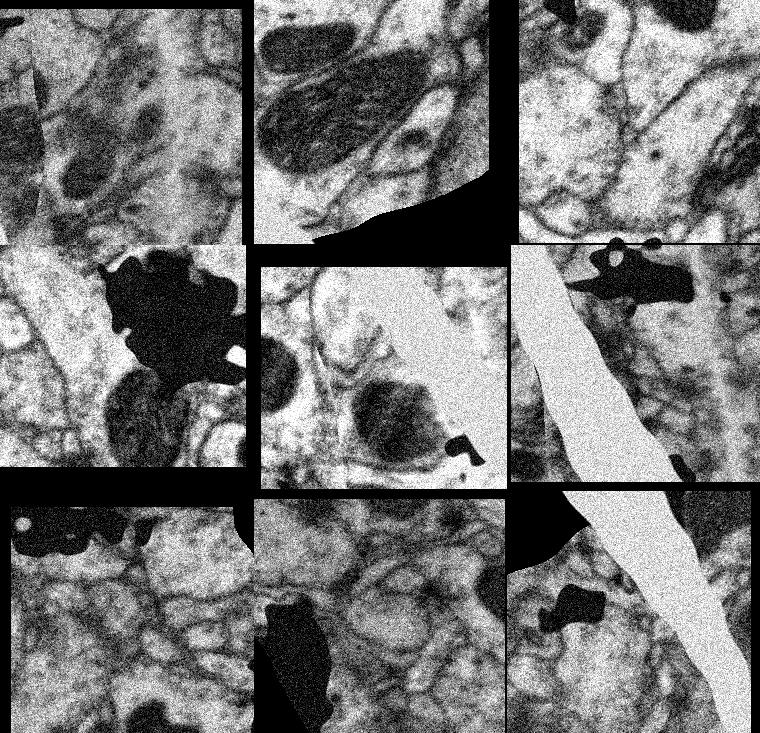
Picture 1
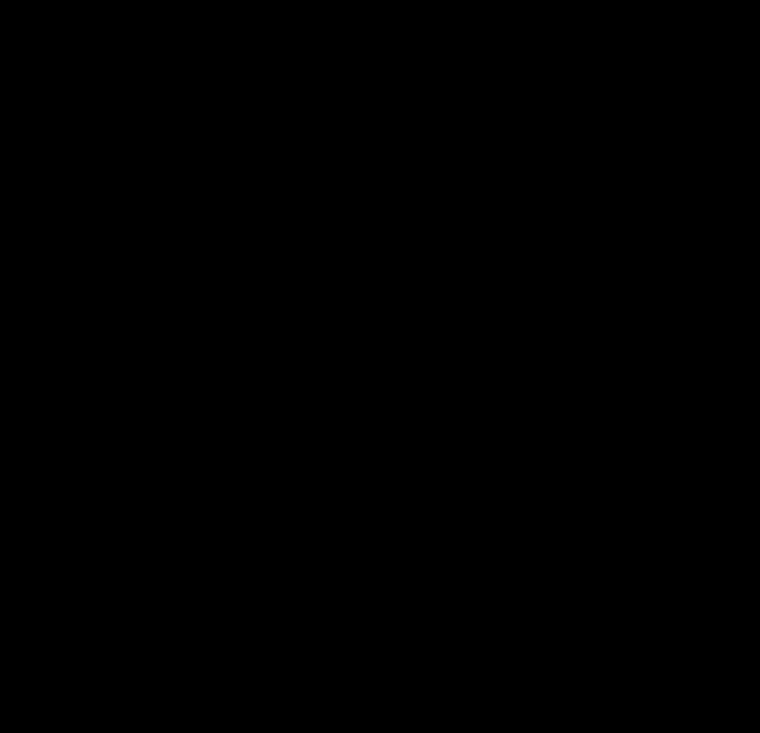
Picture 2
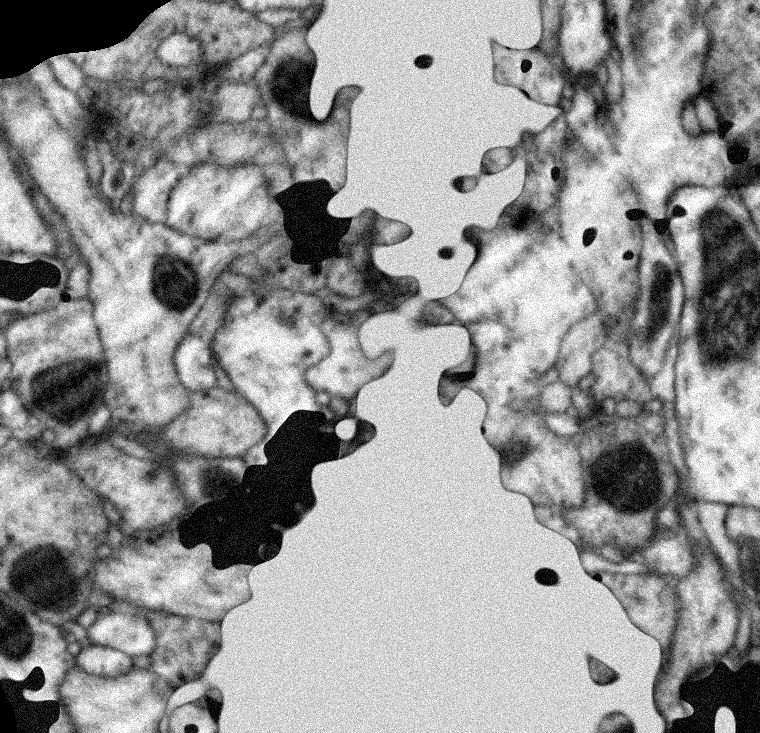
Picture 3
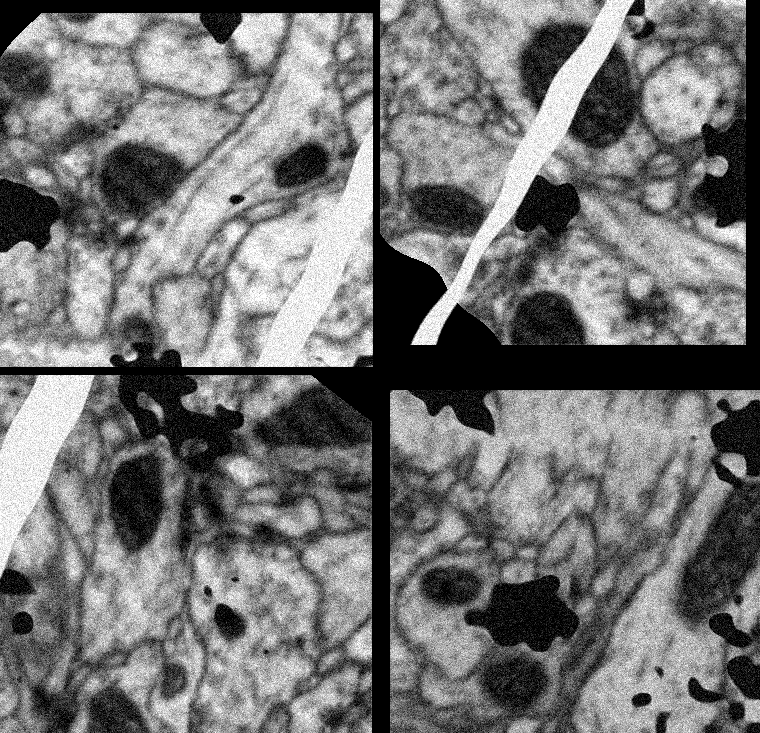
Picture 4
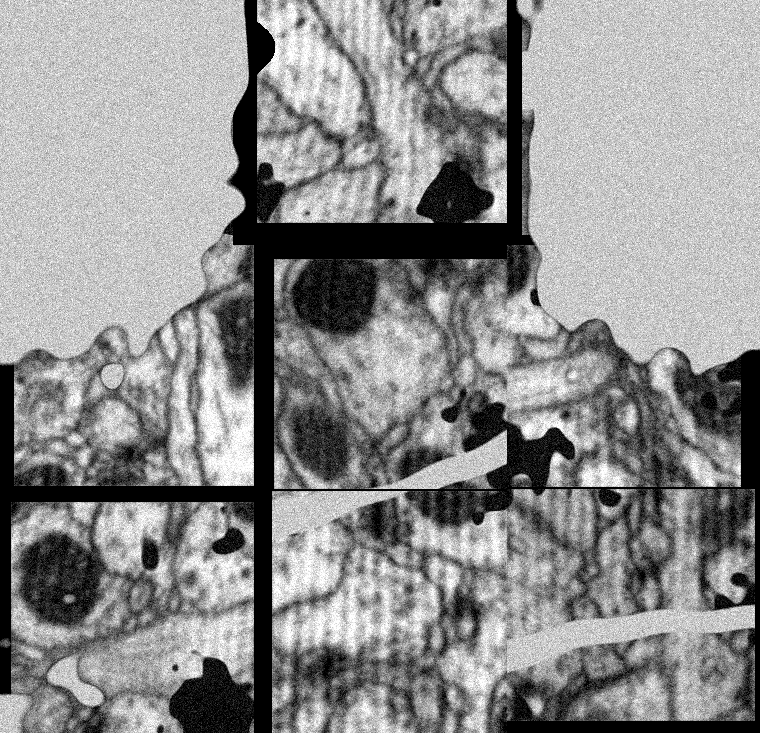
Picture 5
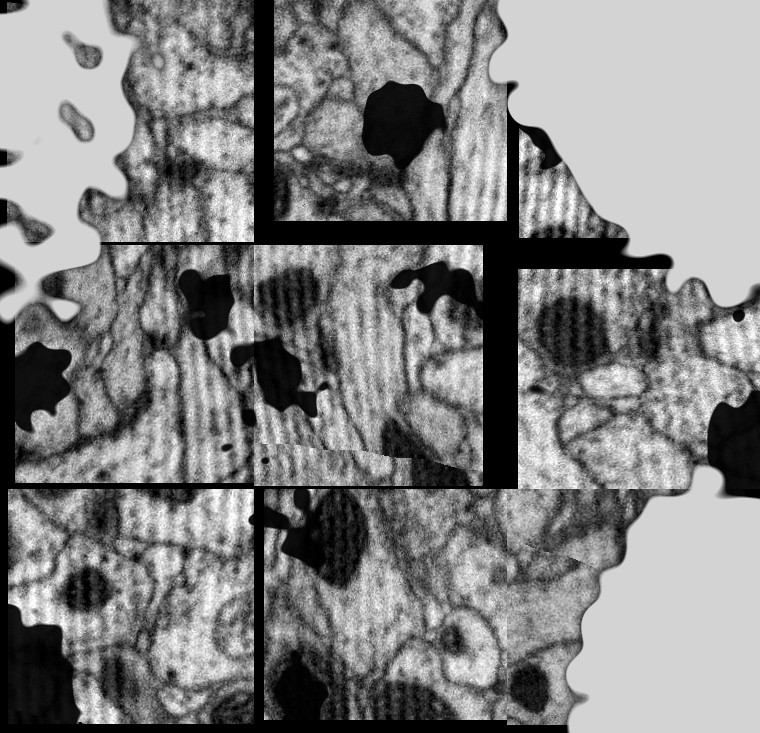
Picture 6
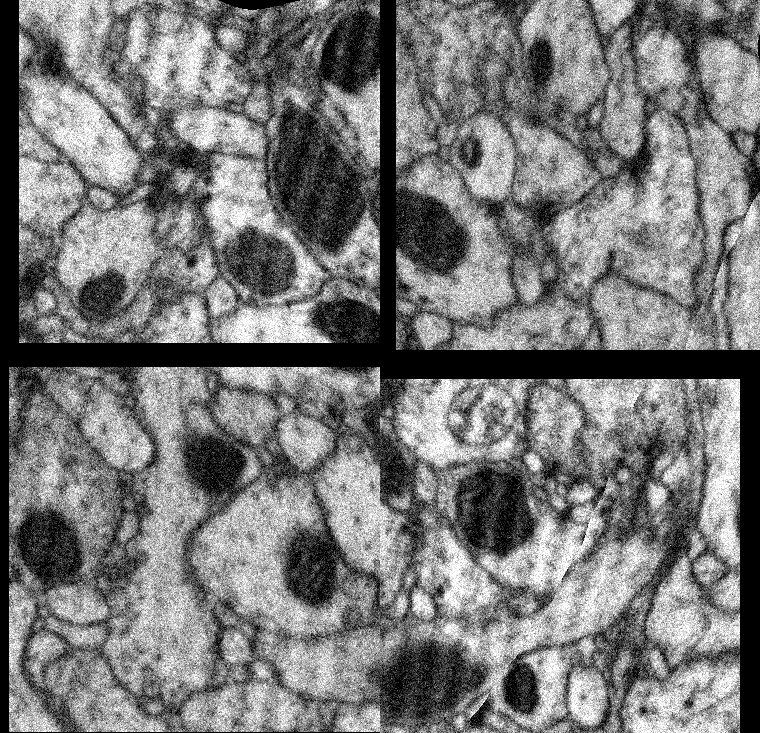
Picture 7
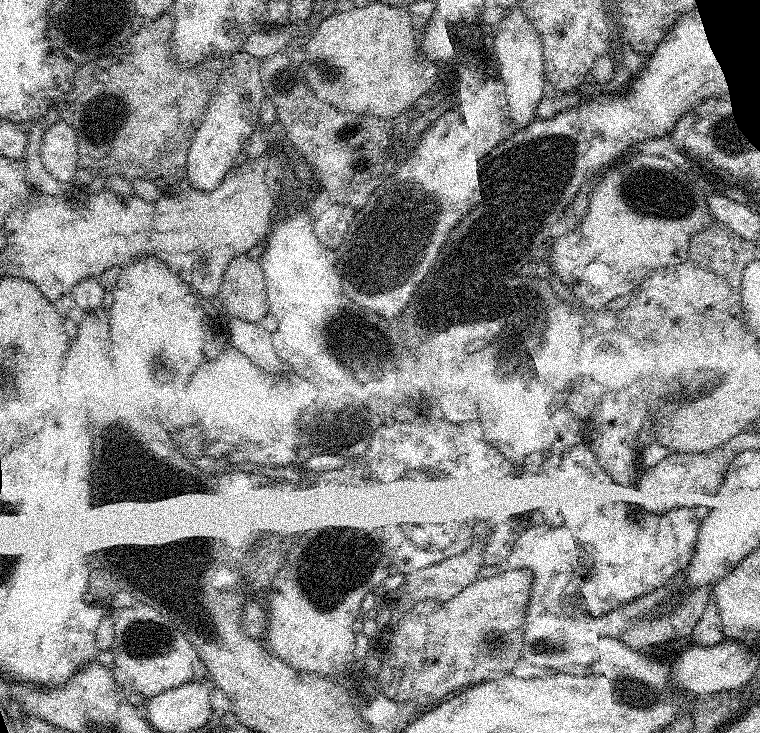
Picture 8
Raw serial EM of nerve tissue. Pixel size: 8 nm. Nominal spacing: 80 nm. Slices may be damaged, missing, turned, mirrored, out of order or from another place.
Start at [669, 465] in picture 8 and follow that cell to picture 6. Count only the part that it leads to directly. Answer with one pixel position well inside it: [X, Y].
[124, 365]

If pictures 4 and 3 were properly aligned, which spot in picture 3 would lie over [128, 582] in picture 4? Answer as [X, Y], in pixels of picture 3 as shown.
[337, 140]

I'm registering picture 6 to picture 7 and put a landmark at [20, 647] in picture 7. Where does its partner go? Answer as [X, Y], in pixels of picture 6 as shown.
[545, 426]

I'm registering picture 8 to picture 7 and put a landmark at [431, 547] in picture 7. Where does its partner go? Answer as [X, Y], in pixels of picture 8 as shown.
[284, 479]

